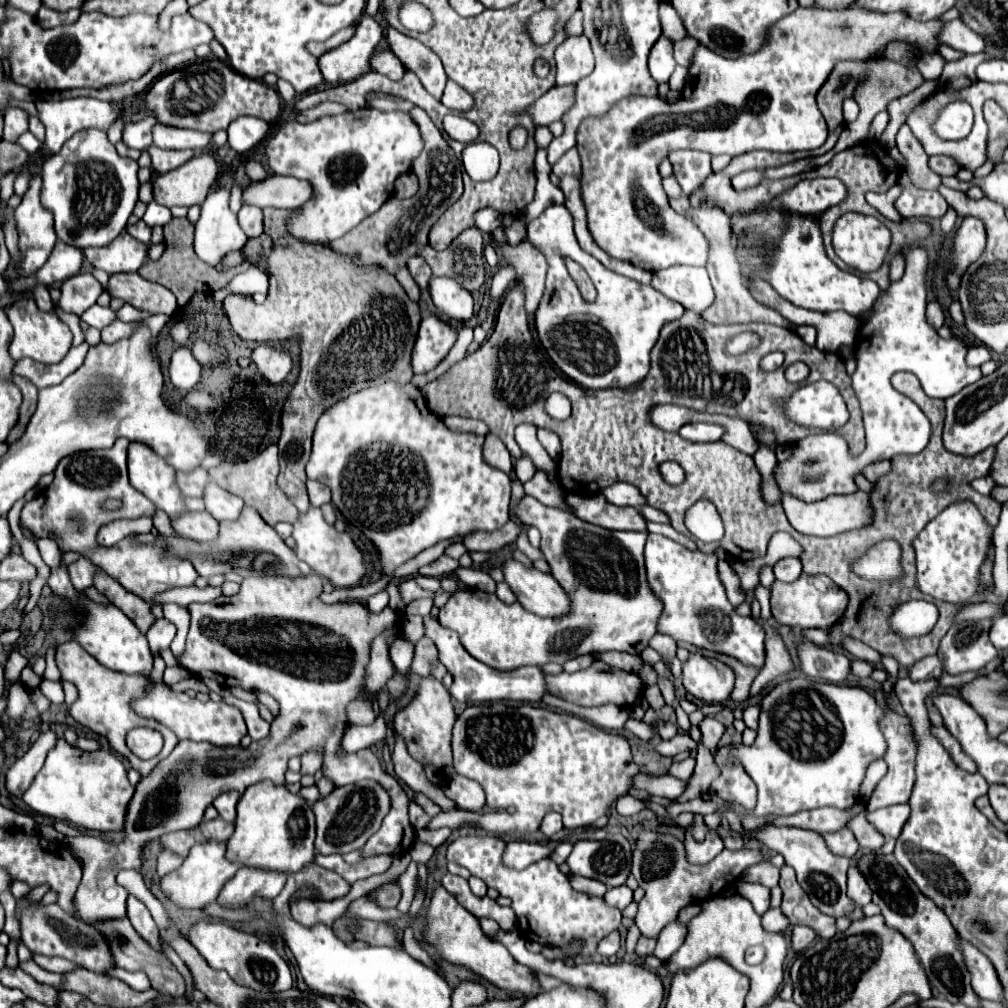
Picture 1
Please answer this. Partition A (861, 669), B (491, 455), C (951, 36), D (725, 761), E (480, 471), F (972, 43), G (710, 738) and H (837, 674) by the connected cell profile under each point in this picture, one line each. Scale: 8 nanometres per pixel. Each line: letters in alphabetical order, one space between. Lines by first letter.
A
B
C F
D
E
G
H

